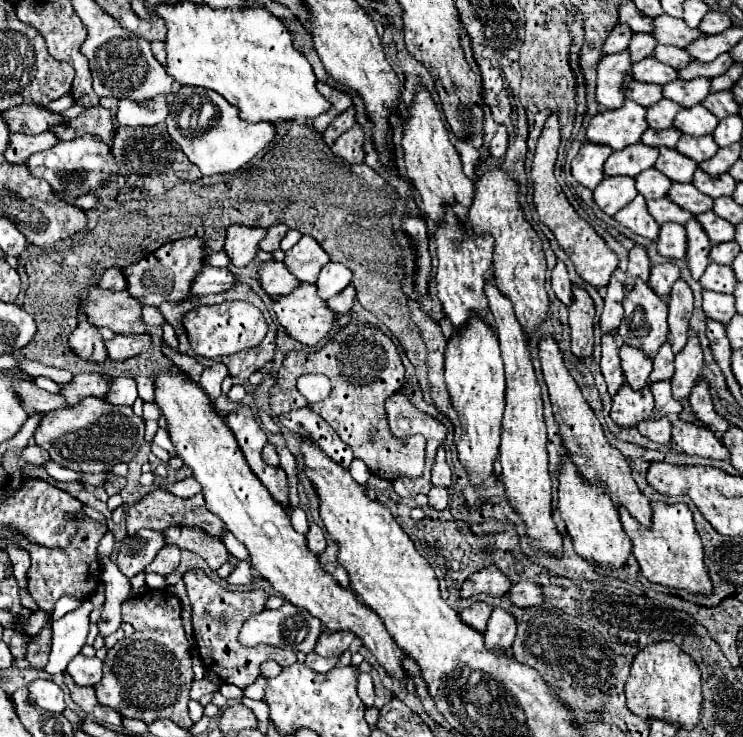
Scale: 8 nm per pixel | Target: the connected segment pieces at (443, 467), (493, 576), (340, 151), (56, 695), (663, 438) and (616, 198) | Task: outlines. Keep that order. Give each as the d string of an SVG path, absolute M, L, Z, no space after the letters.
M438 447L438 455L436 455L436 461L432 467L432 485L444 485L444 487L452 485L452 469L446 463L444 447Z
M484 567L480 571L476 571L472 577L468 577L460 589L460 597L468 599L472 595L478 593L490 593L494 597L500 597L504 593L508 593L512 587L508 575L504 575L498 567Z
M354 125L350 131L346 131L336 139L336 143L332 145L332 151L348 163L360 163L364 161L362 145L364 145L364 131L360 125Z
M36 679L36 681L32 681L30 683L30 695L32 695L32 701L38 707L44 707L44 709L48 709L52 713L62 713L66 709L64 691L52 679Z
M650 417L646 421L638 423L638 429L642 435L646 435L648 439L660 443L660 445L668 445L670 443L670 421L668 417Z
M606 177L594 189L594 201L608 215L616 215L638 195L634 177Z

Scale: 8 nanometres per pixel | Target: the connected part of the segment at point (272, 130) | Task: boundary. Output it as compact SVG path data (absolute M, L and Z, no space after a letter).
M180 87L178 91L180 99L170 107L170 115L166 119L168 133L182 147L186 157L200 167L202 175L238 171L276 137L276 127L272 123L244 123L238 115L240 109L230 105L216 91L202 87Z

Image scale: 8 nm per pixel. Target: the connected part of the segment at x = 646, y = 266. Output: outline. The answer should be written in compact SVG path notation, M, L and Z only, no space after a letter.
M634 245L630 249L630 261L628 261L628 269L626 269L628 281L634 281L634 279L648 281L650 267L652 267L652 263L650 263L650 257L648 257L646 249L642 245Z

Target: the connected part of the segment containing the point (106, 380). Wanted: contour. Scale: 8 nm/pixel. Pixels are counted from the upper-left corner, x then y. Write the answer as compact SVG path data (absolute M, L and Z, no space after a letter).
M78 373L74 381L64 385L62 395L68 399L70 405L80 403L84 397L106 397L112 387L112 377L108 373Z

